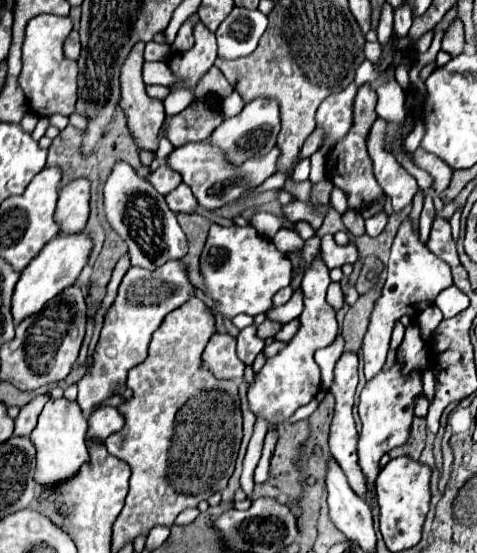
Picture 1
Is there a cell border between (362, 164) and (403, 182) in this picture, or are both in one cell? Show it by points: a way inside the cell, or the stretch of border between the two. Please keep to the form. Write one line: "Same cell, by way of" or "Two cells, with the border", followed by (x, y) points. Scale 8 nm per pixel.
Two cells, with the border (367, 140), (367, 150), (373, 161), (374, 175), (376, 176), (376, 181), (378, 181), (379, 186), (384, 190), (385, 197)

